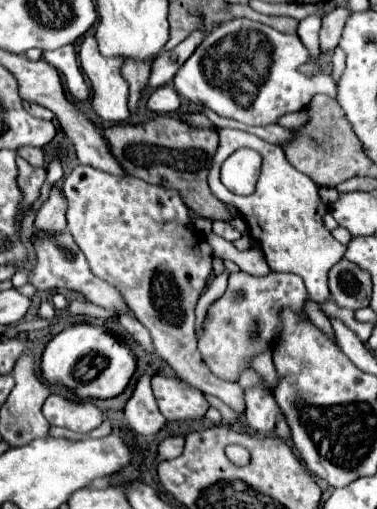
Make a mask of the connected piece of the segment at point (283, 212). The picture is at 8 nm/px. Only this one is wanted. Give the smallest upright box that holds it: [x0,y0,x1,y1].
[208,128,347,302]

